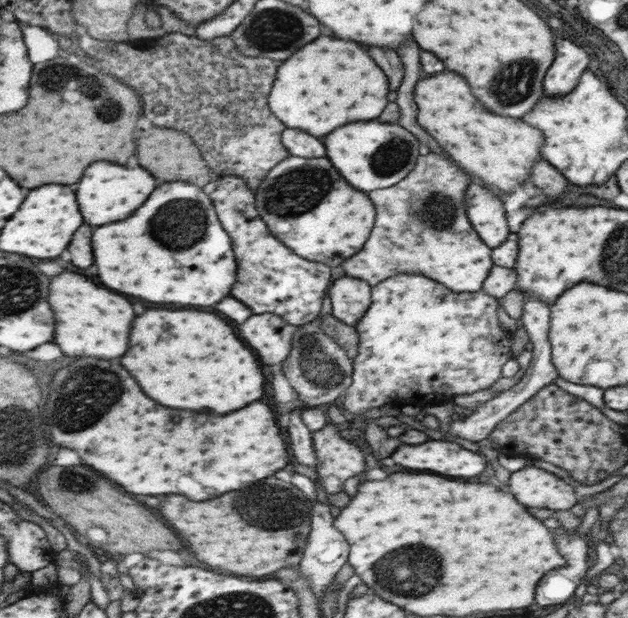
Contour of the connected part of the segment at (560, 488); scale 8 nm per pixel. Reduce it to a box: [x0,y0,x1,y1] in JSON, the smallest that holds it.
[509,466,577,510]

